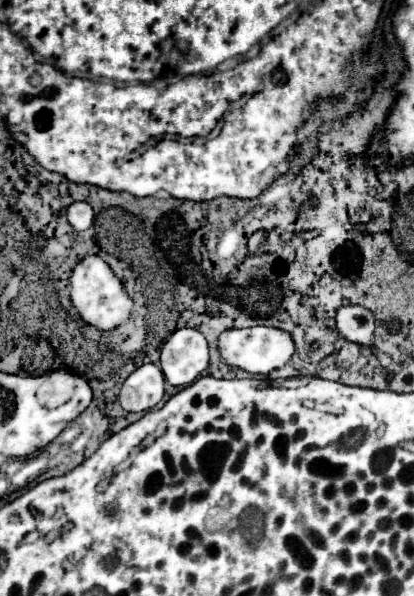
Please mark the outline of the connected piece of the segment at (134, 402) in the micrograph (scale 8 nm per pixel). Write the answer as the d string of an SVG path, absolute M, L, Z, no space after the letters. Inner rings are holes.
M154 364L136 368L120 388L120 406L128 412L146 412L164 398L164 374Z

